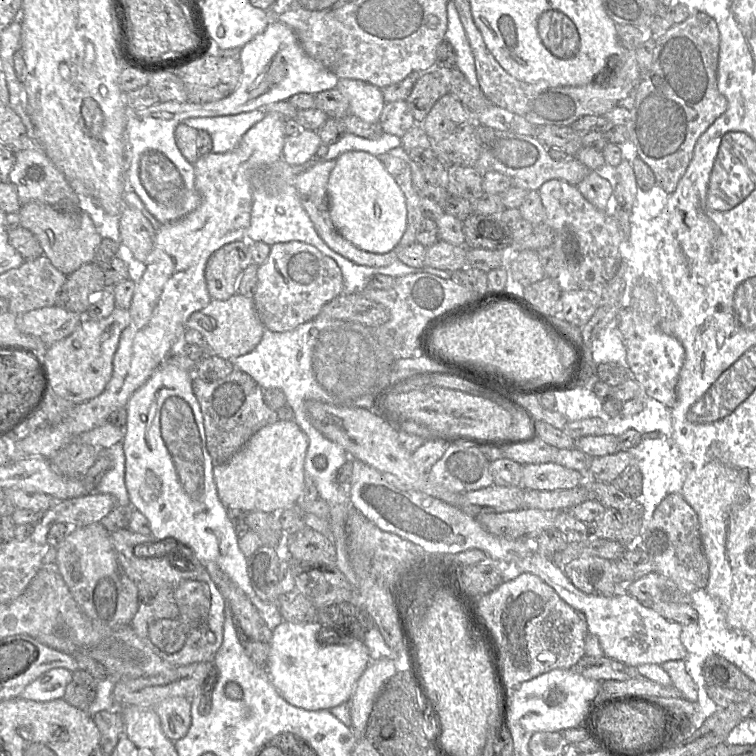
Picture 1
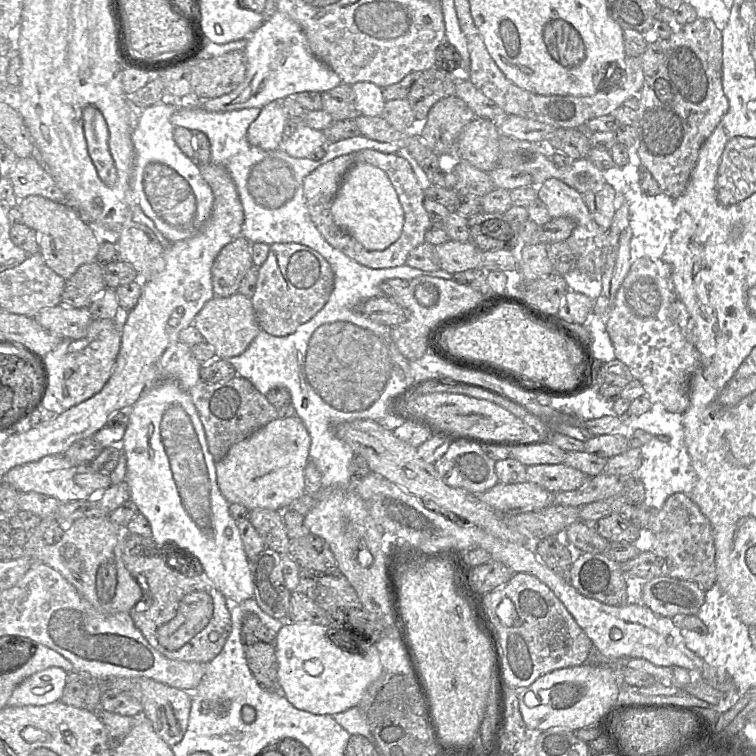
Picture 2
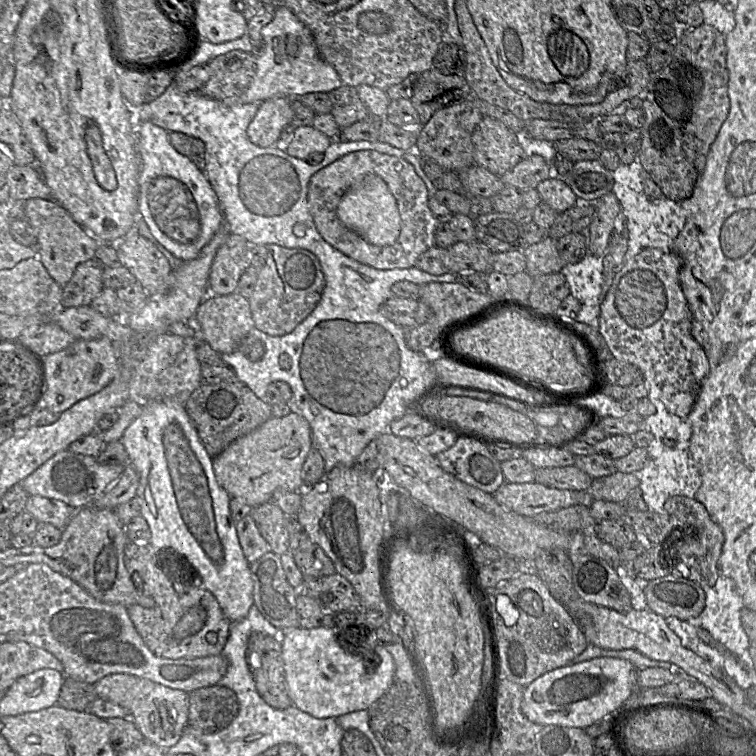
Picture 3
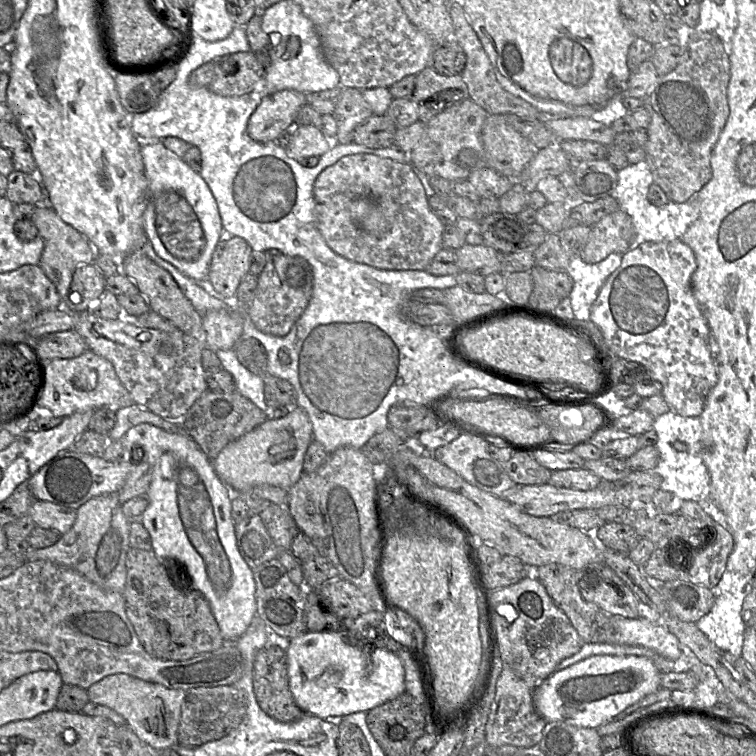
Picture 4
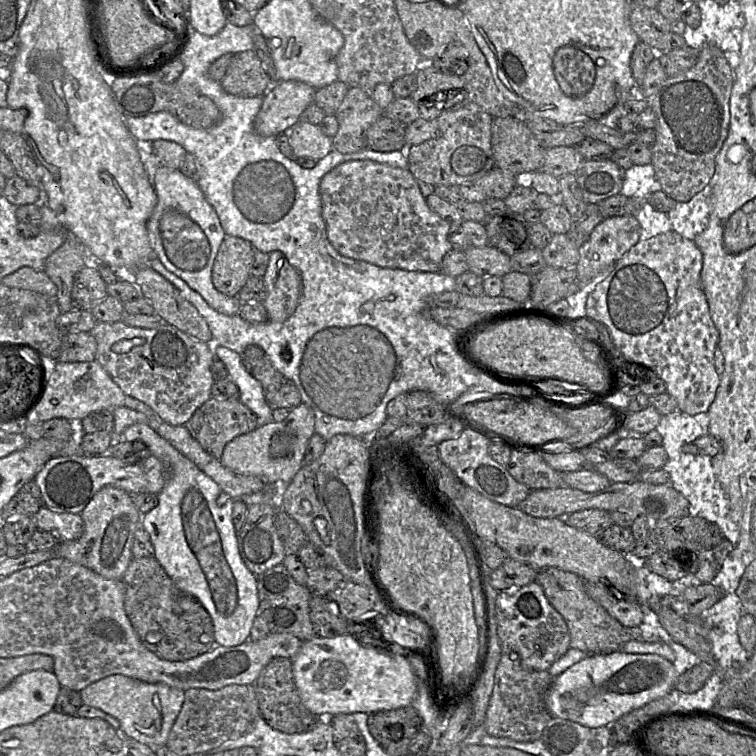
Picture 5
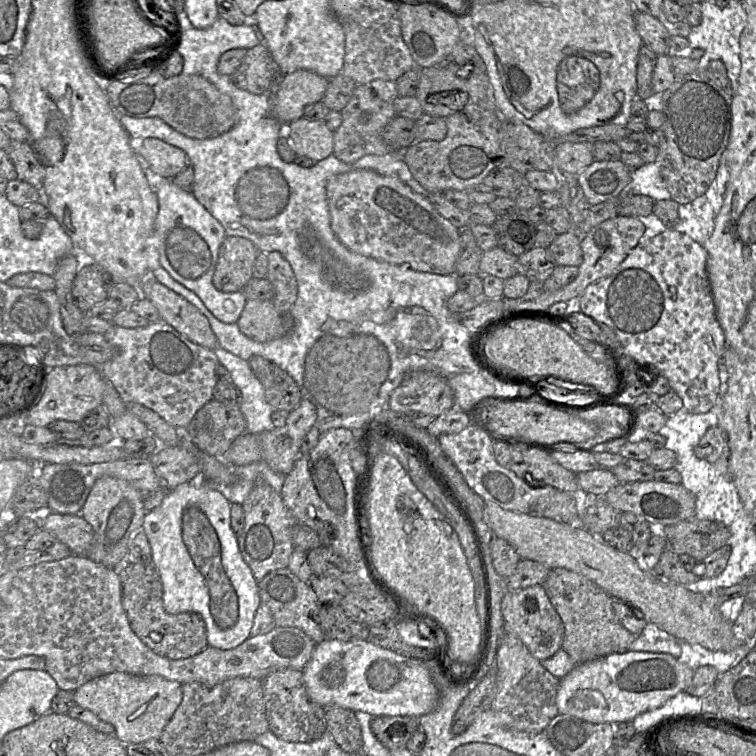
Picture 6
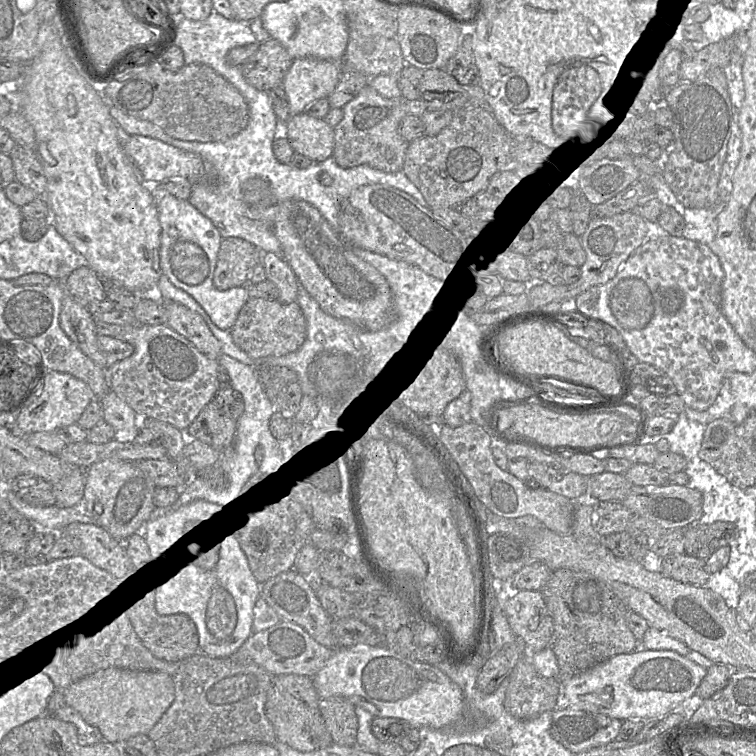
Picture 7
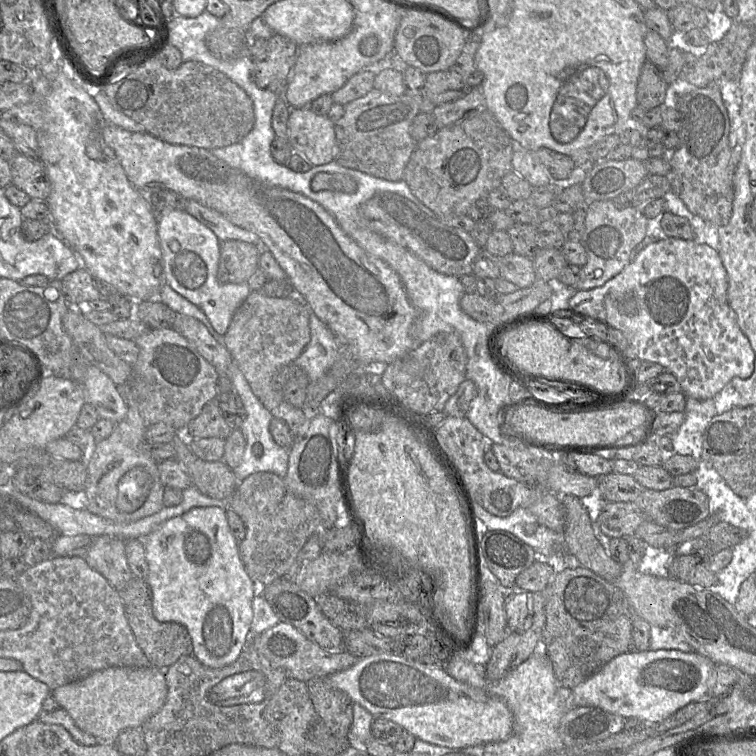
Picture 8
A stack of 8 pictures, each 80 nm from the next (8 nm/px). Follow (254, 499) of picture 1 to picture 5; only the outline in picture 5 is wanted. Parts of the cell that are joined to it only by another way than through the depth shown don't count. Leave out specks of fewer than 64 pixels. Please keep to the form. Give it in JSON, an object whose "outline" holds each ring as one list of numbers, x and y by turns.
{"outline":[[301,402,290,410,283,421,272,420,260,424,256,429,232,439,225,445,219,460,236,473,259,477,269,485,284,486,304,465,304,453,309,439,315,433,314,425,313,410]]}

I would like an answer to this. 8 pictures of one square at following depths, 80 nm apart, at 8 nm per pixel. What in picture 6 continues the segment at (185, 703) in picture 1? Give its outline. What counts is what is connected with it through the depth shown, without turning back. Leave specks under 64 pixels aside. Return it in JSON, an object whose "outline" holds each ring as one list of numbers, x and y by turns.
{"outline":[[113,672,88,681,74,691,76,705,90,710,114,726,114,735,125,745,159,739,182,701,182,684,161,676]]}

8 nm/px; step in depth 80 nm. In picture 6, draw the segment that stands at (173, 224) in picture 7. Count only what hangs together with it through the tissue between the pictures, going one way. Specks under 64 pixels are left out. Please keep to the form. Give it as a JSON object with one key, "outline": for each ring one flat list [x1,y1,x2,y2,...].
{"outline":[[171,180,160,181,157,196,159,211,155,220,155,237,160,266,174,280,193,291,219,321,237,323,248,301,244,292,221,292,213,285,219,248,226,237,223,226,193,193,182,190]]}

